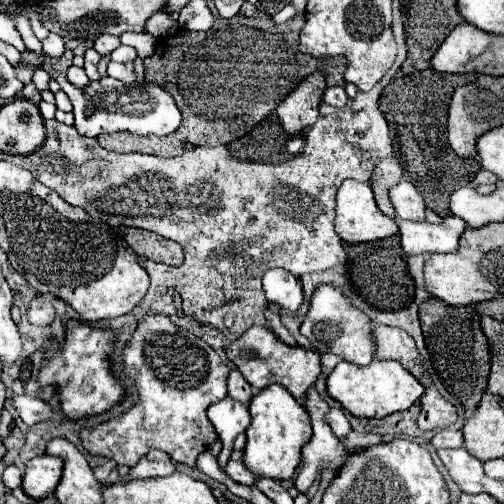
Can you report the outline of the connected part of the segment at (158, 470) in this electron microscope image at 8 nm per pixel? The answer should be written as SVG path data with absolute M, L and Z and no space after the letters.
M153 450L149 454L145 454L139 464L135 464L127 476L127 480L133 478L155 478L155 476L169 476L177 472L175 462L161 450Z

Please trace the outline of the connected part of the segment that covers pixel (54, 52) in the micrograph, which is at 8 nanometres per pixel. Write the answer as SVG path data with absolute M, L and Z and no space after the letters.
M49 34L43 42L43 52L49 56L63 56L63 52L65 52L63 38L57 34Z

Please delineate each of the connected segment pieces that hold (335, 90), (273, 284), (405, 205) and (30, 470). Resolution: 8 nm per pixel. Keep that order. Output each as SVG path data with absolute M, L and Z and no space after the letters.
M331 86L331 88L327 88L325 94L323 94L323 102L327 102L329 106L335 106L335 108L345 106L347 94L345 94L343 86Z
M273 268L263 276L263 292L269 304L277 304L279 308L295 312L303 302L301 282L287 270Z
M401 180L399 184L395 184L389 190L389 198L399 218L417 222L425 220L425 200L409 180Z
M37 456L33 460L29 460L25 474L23 474L23 492L29 498L35 500L43 500L49 494L55 492L59 480L61 480L61 472L63 472L63 460L57 456Z

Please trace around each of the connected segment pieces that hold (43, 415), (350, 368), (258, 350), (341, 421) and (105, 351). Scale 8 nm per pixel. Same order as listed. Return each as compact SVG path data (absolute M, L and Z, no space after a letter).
M13 394L13 406L19 410L21 420L27 426L33 426L33 424L39 424L39 422L45 422L45 420L53 418L53 408L49 406L49 402L33 398L33 396Z
M373 360L369 366L339 362L327 378L327 392L357 418L383 418L393 412L407 410L415 400L421 398L423 386L413 374L393 360Z
M251 326L249 330L243 332L237 340L233 340L225 348L229 360L237 366L237 370L245 376L245 380L255 386L255 388L267 388L269 384L281 384L285 386L297 400L305 396L305 392L315 384L319 372L321 372L321 362L319 354L305 350L301 346L291 348L283 344L269 328L265 326Z
M331 408L331 410L329 410L329 416L327 416L327 420L329 420L329 426L333 428L333 432L335 432L339 438L345 438L345 436L347 436L347 434L353 430L343 410Z
M69 320L67 324L67 334L63 344L51 344L49 352L45 354L45 362L39 374L39 386L47 386L47 384L57 384L59 386L59 394L61 394L61 410L65 412L67 418L75 420L75 418L83 418L83 416L91 416L91 414L99 414L109 410L113 404L119 402L119 398L123 396L123 386L113 378L111 370L109 370L109 354L113 350L113 334L105 332L105 330L97 330L97 328L89 328L87 324L81 322L73 322Z

